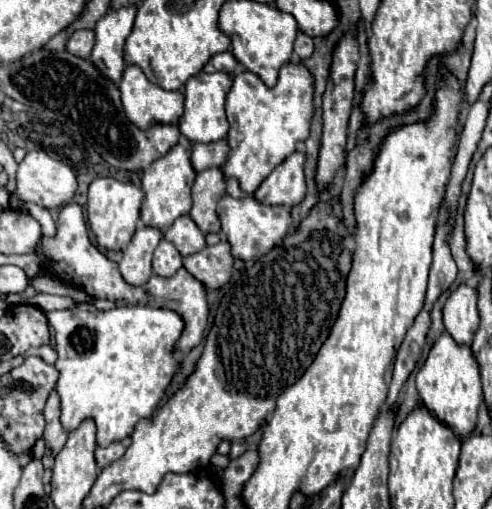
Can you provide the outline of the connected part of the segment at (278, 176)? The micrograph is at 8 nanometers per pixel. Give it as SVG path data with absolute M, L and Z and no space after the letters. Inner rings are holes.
M296 151L288 159L284 159L284 163L280 163L256 189L256 199L268 205L298 205L306 193L304 163L304 151Z

